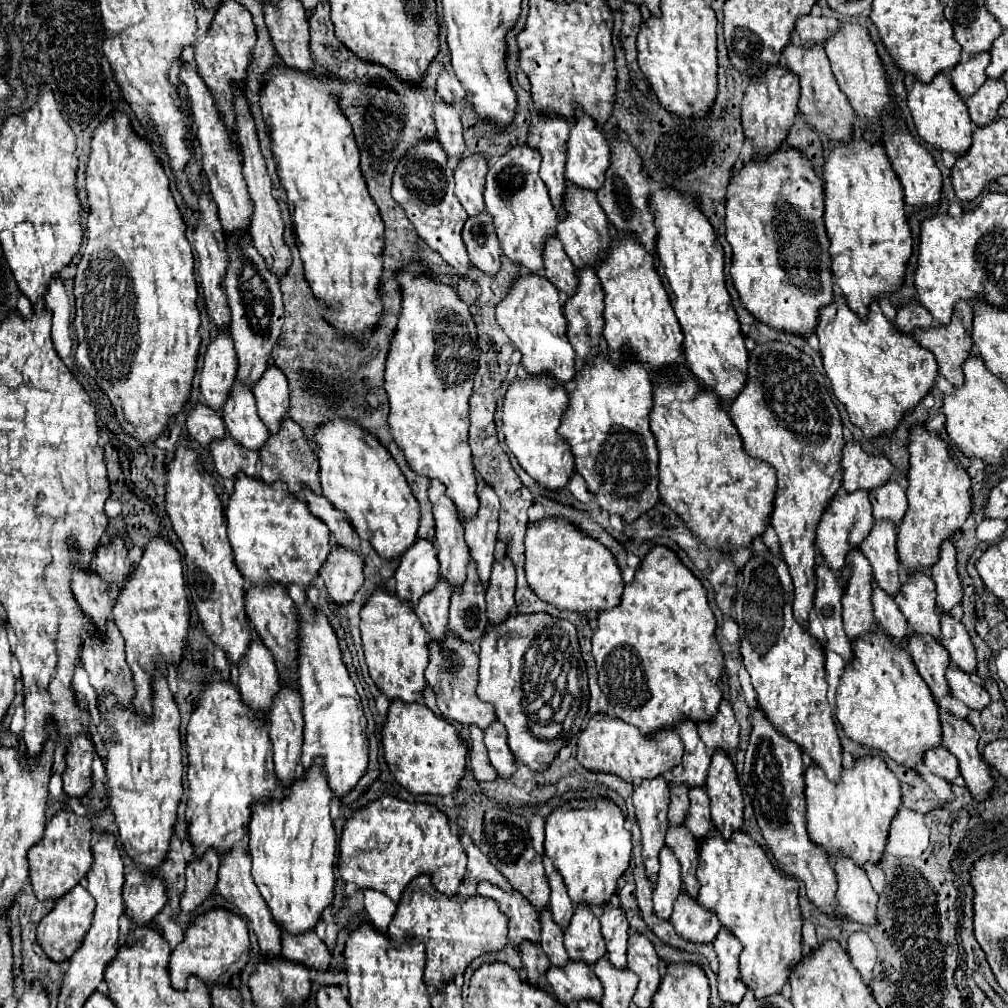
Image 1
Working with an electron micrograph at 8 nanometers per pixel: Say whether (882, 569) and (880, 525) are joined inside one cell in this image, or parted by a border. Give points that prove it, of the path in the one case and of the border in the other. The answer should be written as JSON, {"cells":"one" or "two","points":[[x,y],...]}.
{"cells":"one","points":[[879,561]]}

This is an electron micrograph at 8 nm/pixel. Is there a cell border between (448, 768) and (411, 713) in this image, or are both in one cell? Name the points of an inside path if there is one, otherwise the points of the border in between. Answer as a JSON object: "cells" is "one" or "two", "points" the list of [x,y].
{"cells":"one","points":[[444,774],[428,750]]}

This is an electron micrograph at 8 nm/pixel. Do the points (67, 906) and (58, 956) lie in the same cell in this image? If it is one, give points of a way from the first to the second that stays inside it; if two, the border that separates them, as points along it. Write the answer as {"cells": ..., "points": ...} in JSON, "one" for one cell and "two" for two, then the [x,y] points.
{"cells":"one","points":[[48,949]]}

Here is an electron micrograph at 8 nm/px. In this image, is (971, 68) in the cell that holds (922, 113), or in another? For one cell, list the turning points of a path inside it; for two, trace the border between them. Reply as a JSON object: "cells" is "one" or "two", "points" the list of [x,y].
{"cells":"two","points":[[949,72],[951,82],[953,83],[955,90],[957,90],[957,92],[960,94],[960,97],[963,97],[965,99]]}

